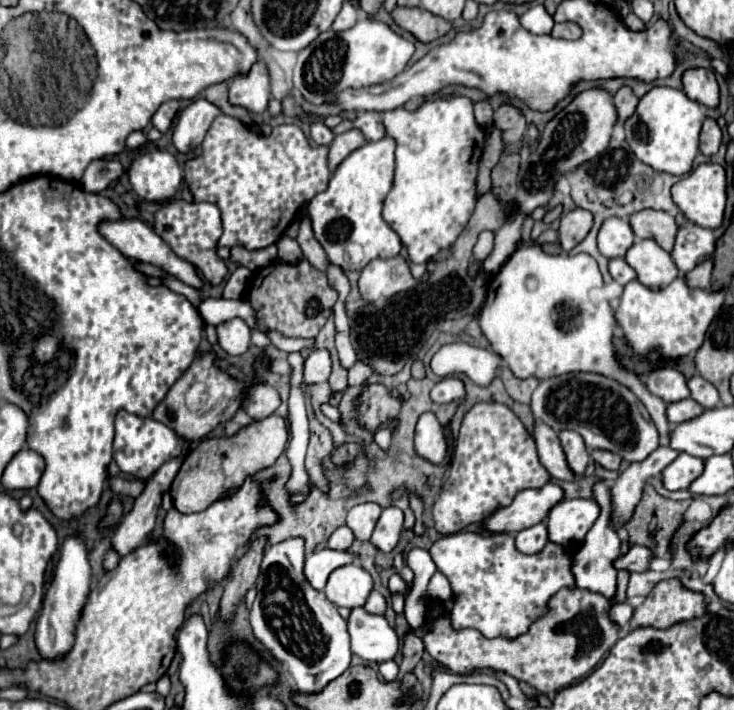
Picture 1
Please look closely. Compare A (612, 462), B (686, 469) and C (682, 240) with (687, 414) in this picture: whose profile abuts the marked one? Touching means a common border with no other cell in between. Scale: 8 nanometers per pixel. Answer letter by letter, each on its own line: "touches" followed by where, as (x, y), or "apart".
A: apart
B: apart
C: apart

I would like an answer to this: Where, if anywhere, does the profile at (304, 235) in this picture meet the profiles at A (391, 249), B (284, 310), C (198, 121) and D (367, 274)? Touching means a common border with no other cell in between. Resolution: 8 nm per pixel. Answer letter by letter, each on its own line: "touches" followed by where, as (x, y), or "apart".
A: touches (315, 236)
B: touches (312, 265)
C: apart
D: apart

